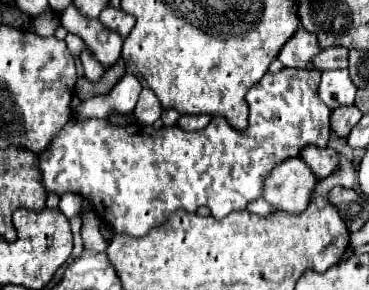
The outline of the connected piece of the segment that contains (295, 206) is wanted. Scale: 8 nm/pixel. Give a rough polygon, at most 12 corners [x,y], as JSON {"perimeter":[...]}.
{"perimeter":[[290,157],[264,181],[264,199],[302,213],[318,179]]}

